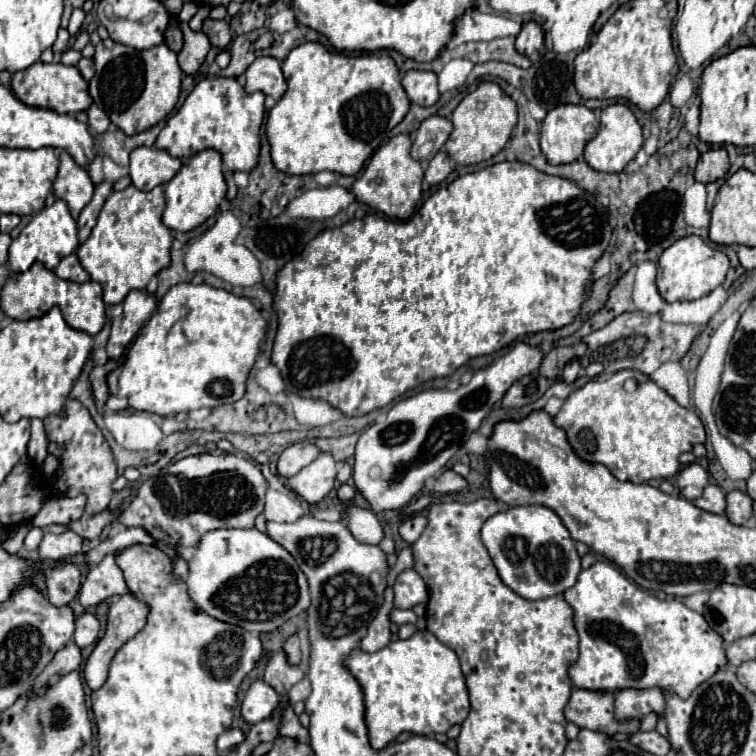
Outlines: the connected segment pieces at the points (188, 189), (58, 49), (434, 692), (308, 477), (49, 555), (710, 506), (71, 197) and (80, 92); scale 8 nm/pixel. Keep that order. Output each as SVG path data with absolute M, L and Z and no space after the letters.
M202 150L182 164L178 174L164 186L166 188L166 210L162 214L164 226L176 232L188 232L212 214L216 214L220 202L226 196L226 180L222 174L222 156L214 150Z
M60 28L60 30L58 30L58 38L56 38L54 46L52 46L54 54L62 54L62 52L66 50L66 46L68 46L68 40L70 40L68 30L66 30L66 28Z
M418 630L406 640L392 640L372 654L356 648L346 666L364 690L364 718L374 750L386 748L402 732L424 736L448 732L454 724L462 724L470 712L466 680L456 652L428 630Z
M322 452L296 476L288 478L288 484L306 502L316 504L334 488L334 480L336 480L336 462L328 452Z
M66 530L62 534L52 534L52 532L46 532L42 542L40 542L40 548L38 548L38 554L42 560L62 560L62 558L68 558L68 556L76 556L80 554L84 548L82 544L82 536L78 536L76 532L72 530Z
M708 484L704 488L702 498L694 500L694 504L712 514L724 514L726 510L726 492L718 484Z
M62 152L58 178L54 182L56 198L68 202L72 216L78 218L82 208L92 200L92 192L94 192L94 182L90 180L88 170L82 168L68 152Z
M36 62L26 70L20 70L12 76L12 90L14 94L30 106L40 106L40 108L50 108L60 114L76 114L84 112L92 106L90 94L88 94L88 82L82 78L76 66L66 66L62 62Z

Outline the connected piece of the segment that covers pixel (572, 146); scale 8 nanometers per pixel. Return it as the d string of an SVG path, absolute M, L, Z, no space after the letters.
M560 104L558 108L552 108L546 114L542 122L542 132L540 132L540 146L542 146L546 160L550 164L574 162L582 154L586 142L596 136L598 128L600 128L600 122L596 114L582 104Z

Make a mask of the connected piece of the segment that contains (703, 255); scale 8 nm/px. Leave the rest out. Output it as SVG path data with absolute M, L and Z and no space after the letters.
M686 236L686 238L676 240L660 256L656 284L660 286L666 302L698 300L724 282L728 268L730 268L730 264L728 264L728 256L724 252L710 248L700 236Z

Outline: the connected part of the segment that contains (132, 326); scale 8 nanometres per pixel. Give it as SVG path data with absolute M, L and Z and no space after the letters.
M130 290L122 302L124 312L112 320L112 334L106 346L110 358L120 358L140 328L156 310L156 298L146 290Z

